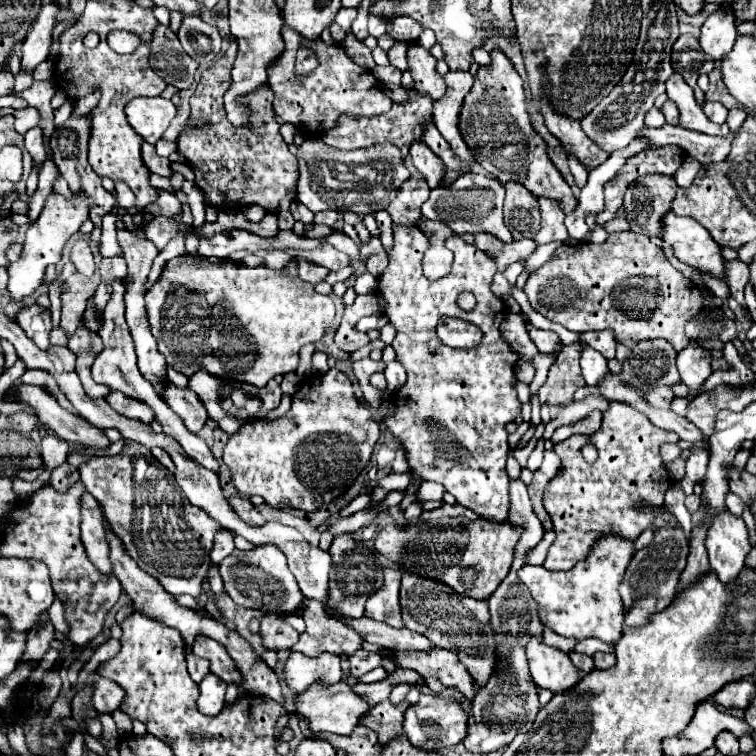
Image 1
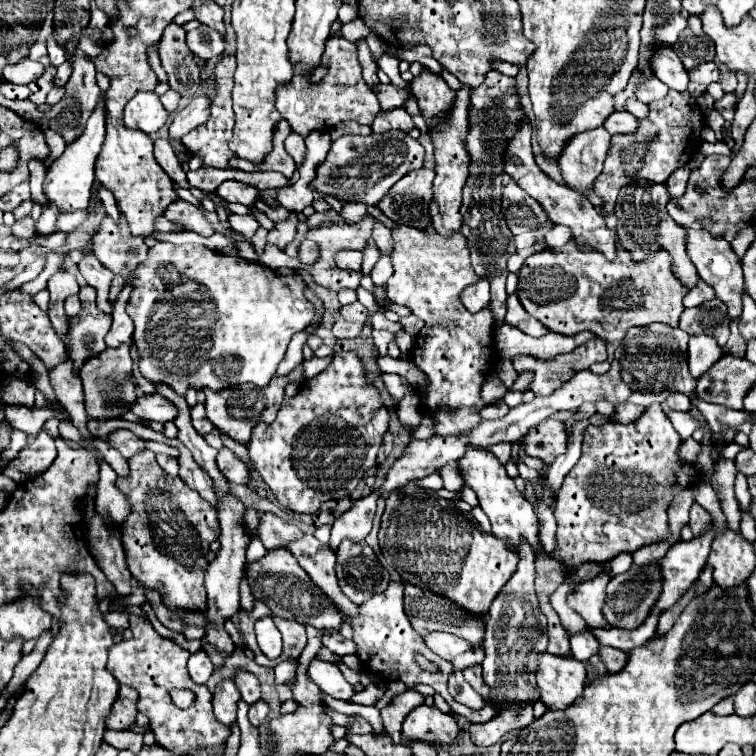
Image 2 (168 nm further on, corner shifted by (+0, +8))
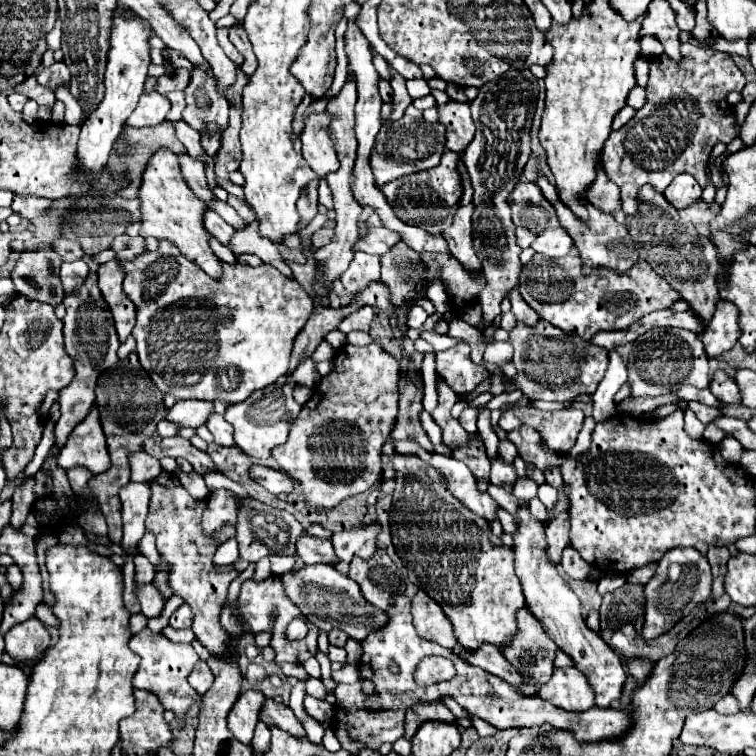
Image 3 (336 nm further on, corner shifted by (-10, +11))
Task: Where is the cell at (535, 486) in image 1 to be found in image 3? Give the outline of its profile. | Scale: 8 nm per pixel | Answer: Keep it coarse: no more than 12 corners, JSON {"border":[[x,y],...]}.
{"border":[[532,405],[506,411],[500,427],[538,429],[556,451],[574,447],[584,413],[576,407],[540,411]]}

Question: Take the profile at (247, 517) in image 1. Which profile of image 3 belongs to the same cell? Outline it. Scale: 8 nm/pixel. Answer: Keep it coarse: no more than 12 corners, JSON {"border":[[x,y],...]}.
{"border":[[298,539],[296,555],[306,565],[340,563],[330,539]]}

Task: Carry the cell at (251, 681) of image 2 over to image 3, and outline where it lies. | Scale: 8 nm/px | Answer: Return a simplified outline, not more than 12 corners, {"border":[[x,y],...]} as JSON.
{"border":[[266,699],[260,721],[294,737],[306,735],[284,703]]}

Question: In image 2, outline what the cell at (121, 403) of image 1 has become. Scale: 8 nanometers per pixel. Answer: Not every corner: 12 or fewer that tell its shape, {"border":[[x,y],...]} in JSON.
{"border":[[142,394],[130,412],[144,420],[168,422],[178,410],[160,394]]}

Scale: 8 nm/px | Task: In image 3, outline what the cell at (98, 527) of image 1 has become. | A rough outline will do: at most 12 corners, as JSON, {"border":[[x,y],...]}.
{"border":[[150,583],[138,589],[142,613],[160,617],[164,599]]}

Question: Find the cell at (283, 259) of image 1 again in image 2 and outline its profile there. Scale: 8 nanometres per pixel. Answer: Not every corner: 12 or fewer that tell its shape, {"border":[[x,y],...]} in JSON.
{"border":[[276,224],[268,232],[268,244],[284,246],[294,240],[294,226]]}

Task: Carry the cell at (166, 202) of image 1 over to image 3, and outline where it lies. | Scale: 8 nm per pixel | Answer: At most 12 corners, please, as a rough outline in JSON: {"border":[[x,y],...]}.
{"border":[[212,209],[204,213],[206,231],[224,247],[230,245],[234,227]]}

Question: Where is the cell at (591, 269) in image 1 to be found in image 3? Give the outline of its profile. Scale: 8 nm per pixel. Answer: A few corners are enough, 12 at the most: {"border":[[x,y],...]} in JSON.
{"border":[[534,255],[524,301],[564,333],[590,341],[670,309],[678,293],[644,263],[582,275]]}

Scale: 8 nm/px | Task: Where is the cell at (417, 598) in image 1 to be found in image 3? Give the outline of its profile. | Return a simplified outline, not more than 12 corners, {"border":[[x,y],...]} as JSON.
{"border":[[424,591],[412,599],[422,639],[454,647],[452,623]]}

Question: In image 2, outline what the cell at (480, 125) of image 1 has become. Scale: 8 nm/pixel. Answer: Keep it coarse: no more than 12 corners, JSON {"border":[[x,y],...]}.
{"border":[[530,124],[508,140],[504,172],[536,198],[554,224],[572,228],[608,260],[616,232],[582,192],[548,178],[534,162]]}

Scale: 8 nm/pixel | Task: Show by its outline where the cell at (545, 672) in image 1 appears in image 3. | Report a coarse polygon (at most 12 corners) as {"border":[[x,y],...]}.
{"border":[[574,667],[554,669],[538,695],[564,711],[594,707],[594,691]]}

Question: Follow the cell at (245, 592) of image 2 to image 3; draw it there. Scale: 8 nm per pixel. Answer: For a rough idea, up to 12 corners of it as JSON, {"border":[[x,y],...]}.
{"border":[[264,557],[256,563],[252,578],[262,581],[272,572],[269,559]]}

